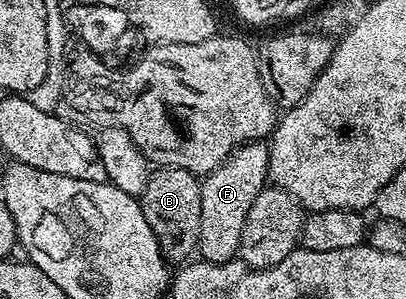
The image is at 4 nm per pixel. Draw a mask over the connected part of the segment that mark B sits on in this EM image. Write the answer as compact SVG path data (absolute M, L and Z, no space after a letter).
M168 166L155 169L149 175L146 187L140 195L142 211L144 220L148 220L148 228L152 228L167 263L185 263L197 251L200 236L201 195L202 183L199 175L187 170Z

